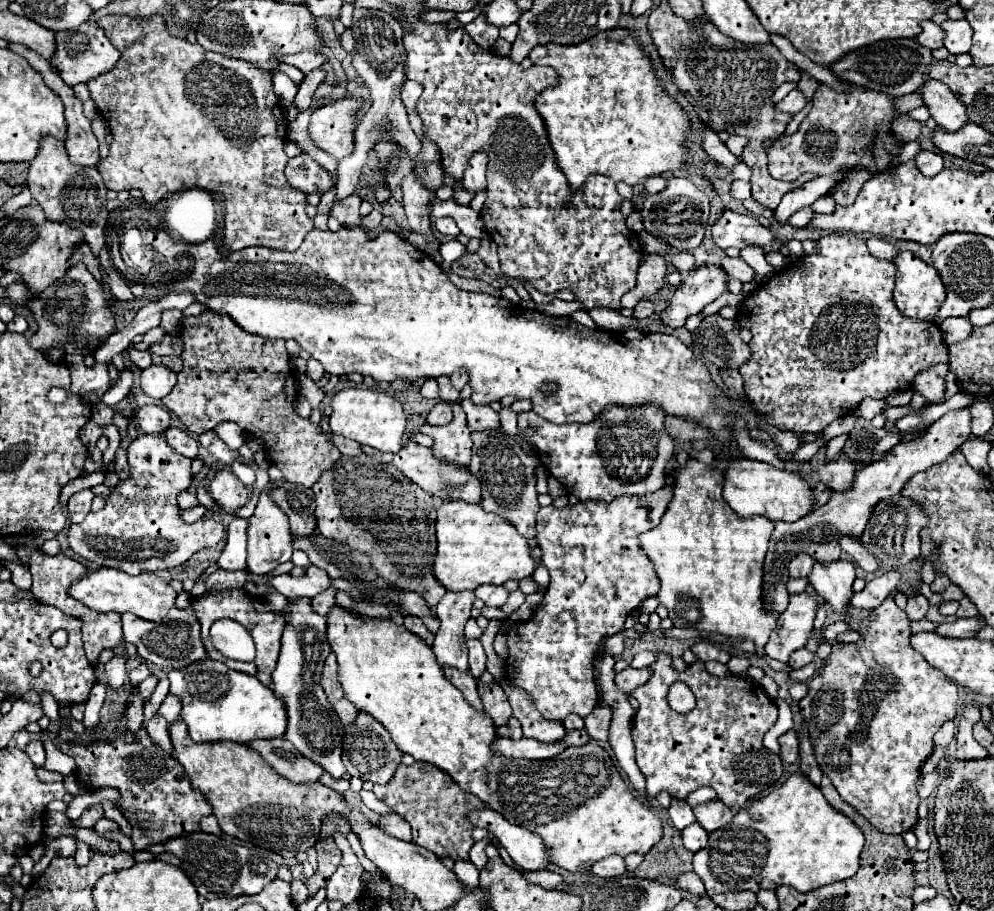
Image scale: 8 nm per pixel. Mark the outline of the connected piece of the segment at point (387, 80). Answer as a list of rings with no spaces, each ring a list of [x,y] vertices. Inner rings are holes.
[[[355,8],[353,10],[353,38],[355,38],[355,52],[351,54],[353,58],[353,68],[355,72],[365,80],[369,92],[371,92],[371,108],[367,110],[367,114],[363,118],[357,120],[355,126],[355,150],[351,156],[347,156],[345,160],[339,162],[337,166],[337,184],[335,184],[335,200],[333,204],[345,200],[347,196],[353,194],[361,168],[365,164],[365,154],[373,150],[375,142],[379,142],[385,134],[379,132],[379,126],[385,126],[385,130],[393,130],[393,140],[397,140],[401,146],[405,146],[409,158],[415,162],[418,154],[421,152],[421,142],[417,138],[415,132],[409,126],[407,120],[407,112],[405,112],[405,104],[401,100],[401,86],[407,78],[405,70],[403,70],[403,62],[405,62],[405,48],[401,44],[403,38],[403,28],[401,24],[387,12],[383,10],[371,10],[371,8]]]

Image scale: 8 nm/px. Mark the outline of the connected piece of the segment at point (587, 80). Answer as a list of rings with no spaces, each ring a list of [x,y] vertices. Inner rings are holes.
[[[617,26],[609,32],[599,32],[581,44],[537,46],[531,52],[531,60],[533,64],[553,66],[561,76],[555,88],[537,96],[535,106],[545,118],[557,164],[561,164],[571,186],[579,188],[589,174],[603,174],[615,182],[621,180],[635,186],[649,176],[677,172],[691,162],[691,120],[677,100],[661,86],[661,78],[655,74],[651,58],[643,52],[633,30]]]

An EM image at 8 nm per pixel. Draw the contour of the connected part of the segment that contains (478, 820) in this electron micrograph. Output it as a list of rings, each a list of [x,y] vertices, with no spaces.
[[[491,808],[469,812],[469,820],[473,822],[473,826],[489,830],[509,852],[513,862],[523,870],[549,870],[549,848],[539,834],[529,832],[523,826],[509,824],[499,812]]]

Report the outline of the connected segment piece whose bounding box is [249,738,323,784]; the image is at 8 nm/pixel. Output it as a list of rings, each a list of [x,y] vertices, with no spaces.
[[[271,738],[271,740],[253,740],[249,746],[261,754],[261,758],[283,778],[295,782],[295,784],[311,784],[317,782],[323,774],[317,764],[311,764],[311,760],[305,760],[293,744],[289,744],[285,738]]]

